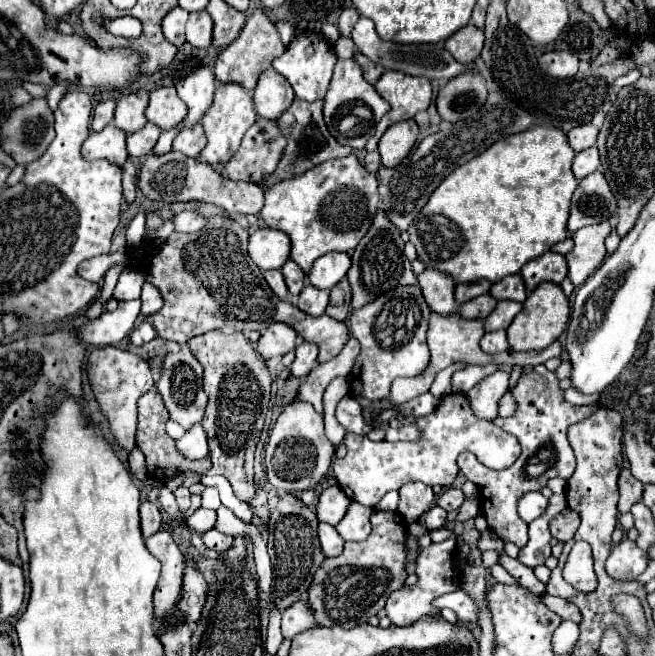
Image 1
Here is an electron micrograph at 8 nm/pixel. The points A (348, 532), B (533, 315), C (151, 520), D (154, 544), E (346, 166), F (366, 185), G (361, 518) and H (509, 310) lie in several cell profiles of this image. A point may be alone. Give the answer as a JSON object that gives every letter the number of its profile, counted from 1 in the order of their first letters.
{"A":1,"B":2,"C":3,"D":4,"E":5,"F":5,"G":1,"H":6}

